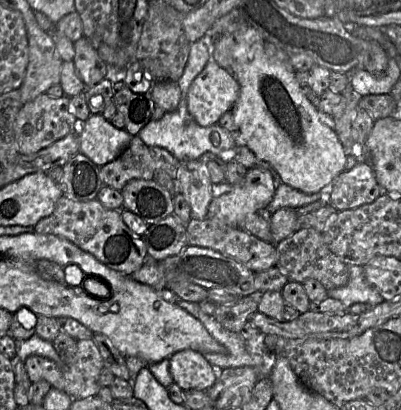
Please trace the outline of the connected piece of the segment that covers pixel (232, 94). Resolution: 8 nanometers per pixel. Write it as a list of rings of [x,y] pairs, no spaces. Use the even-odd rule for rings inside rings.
[[[211,59],[191,83],[186,94],[187,109],[202,127],[216,125],[239,95],[234,76]]]

